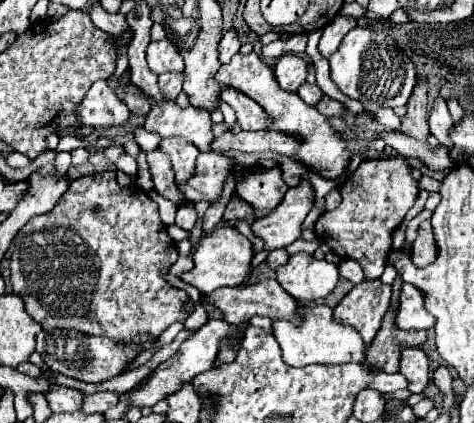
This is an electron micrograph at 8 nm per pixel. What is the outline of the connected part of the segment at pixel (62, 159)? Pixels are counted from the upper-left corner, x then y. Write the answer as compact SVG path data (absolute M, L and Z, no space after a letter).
M62 151L57 154L54 164L56 166L57 172L64 175L68 172L71 165L71 154L67 151Z

